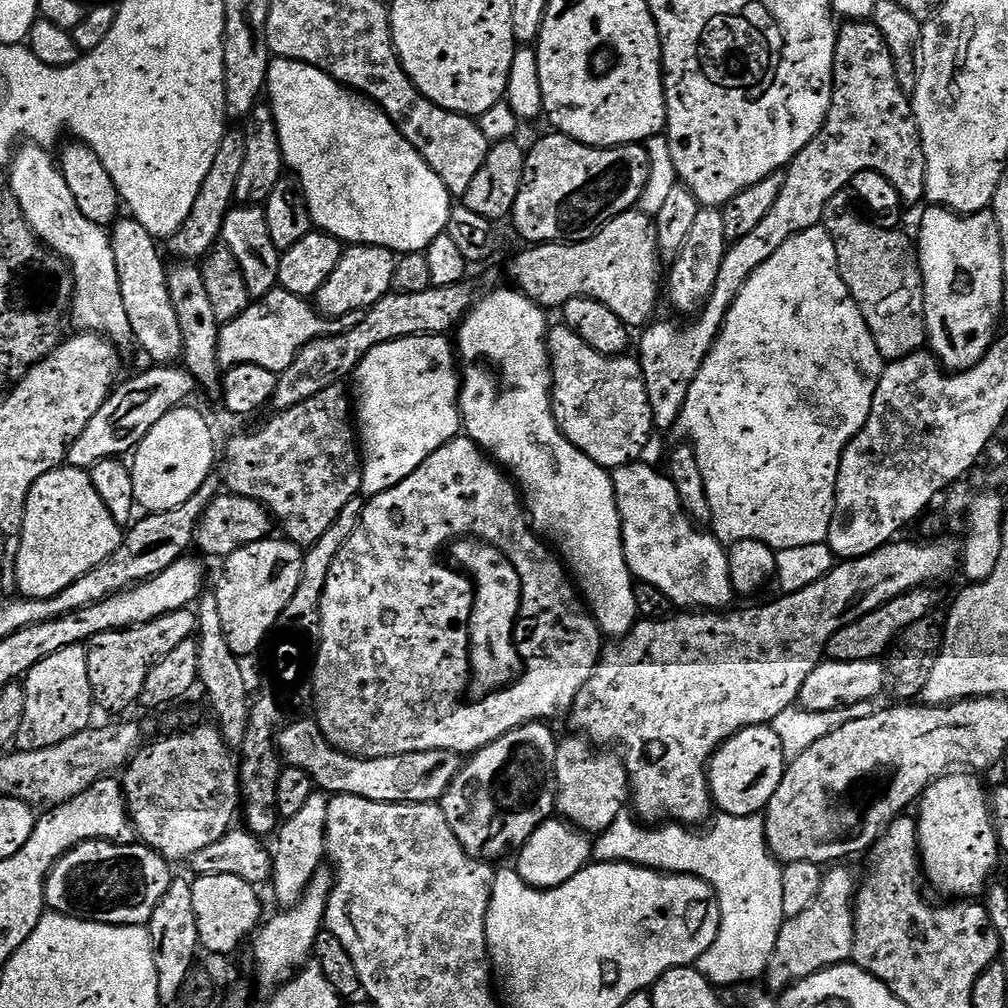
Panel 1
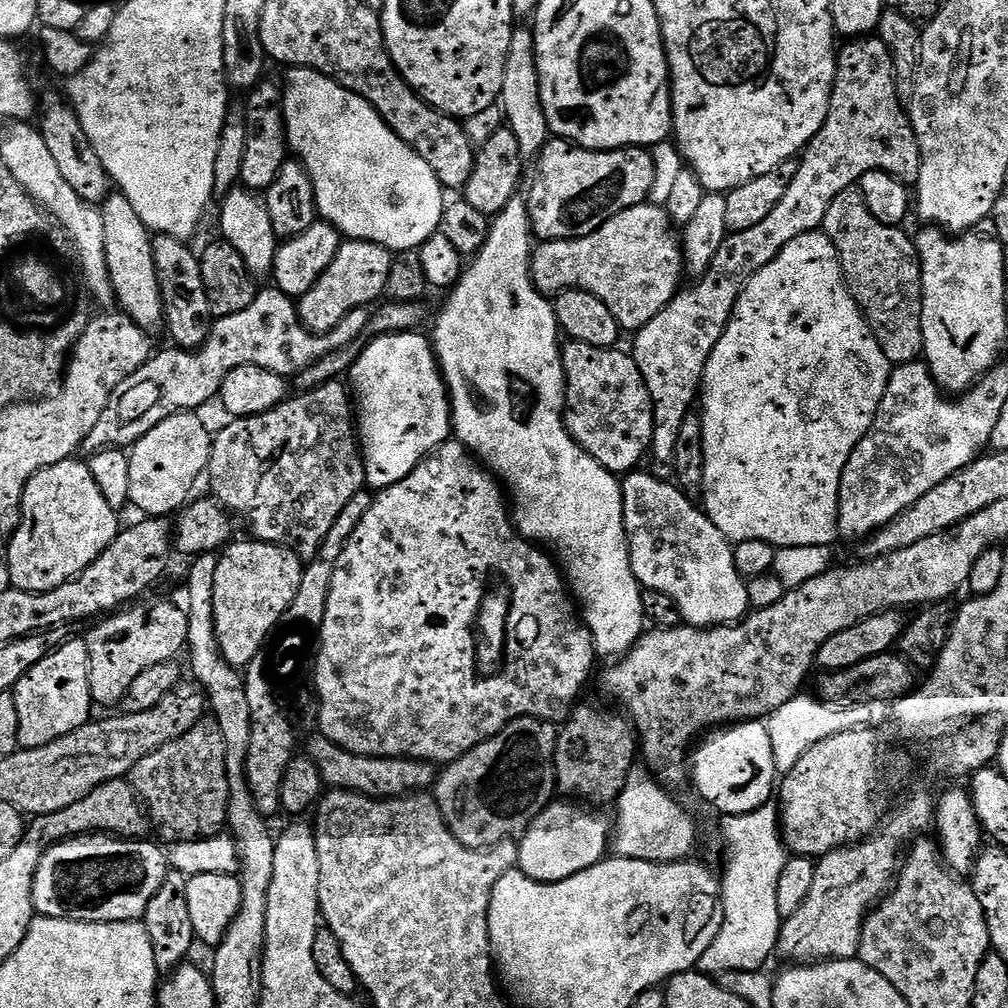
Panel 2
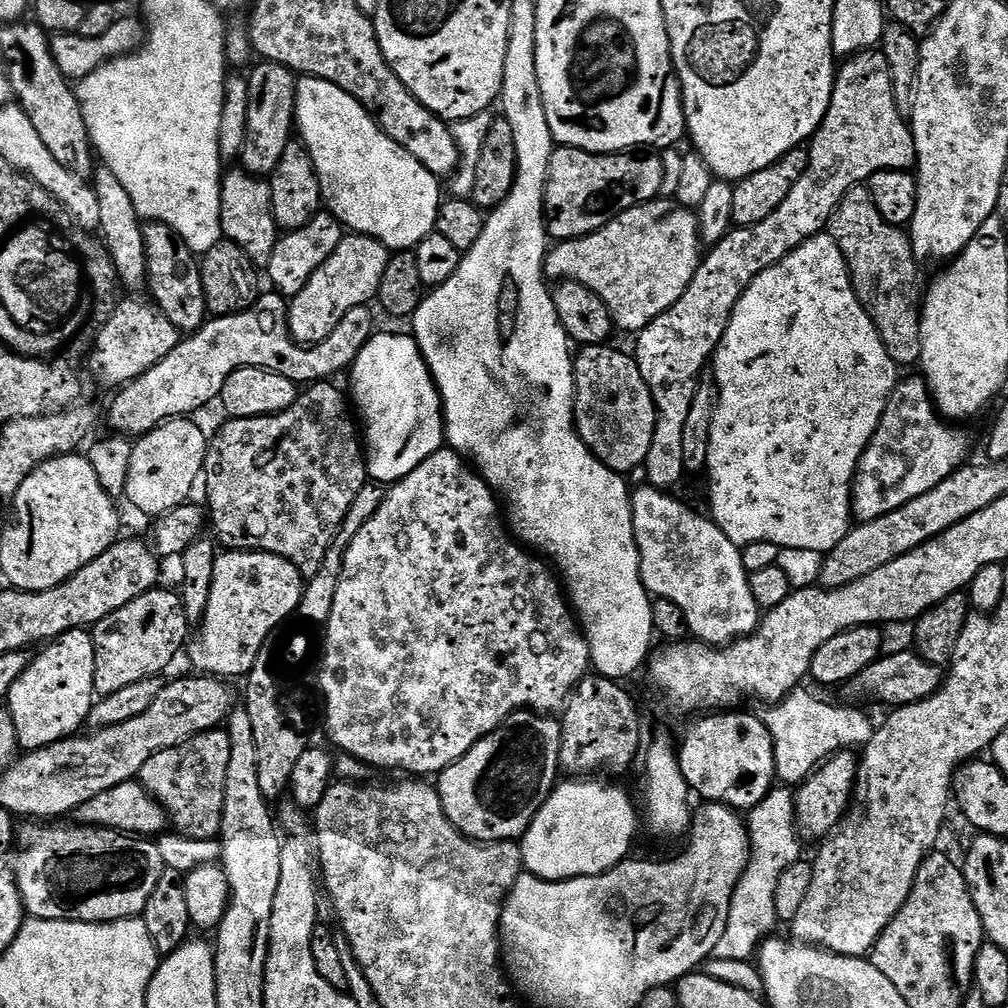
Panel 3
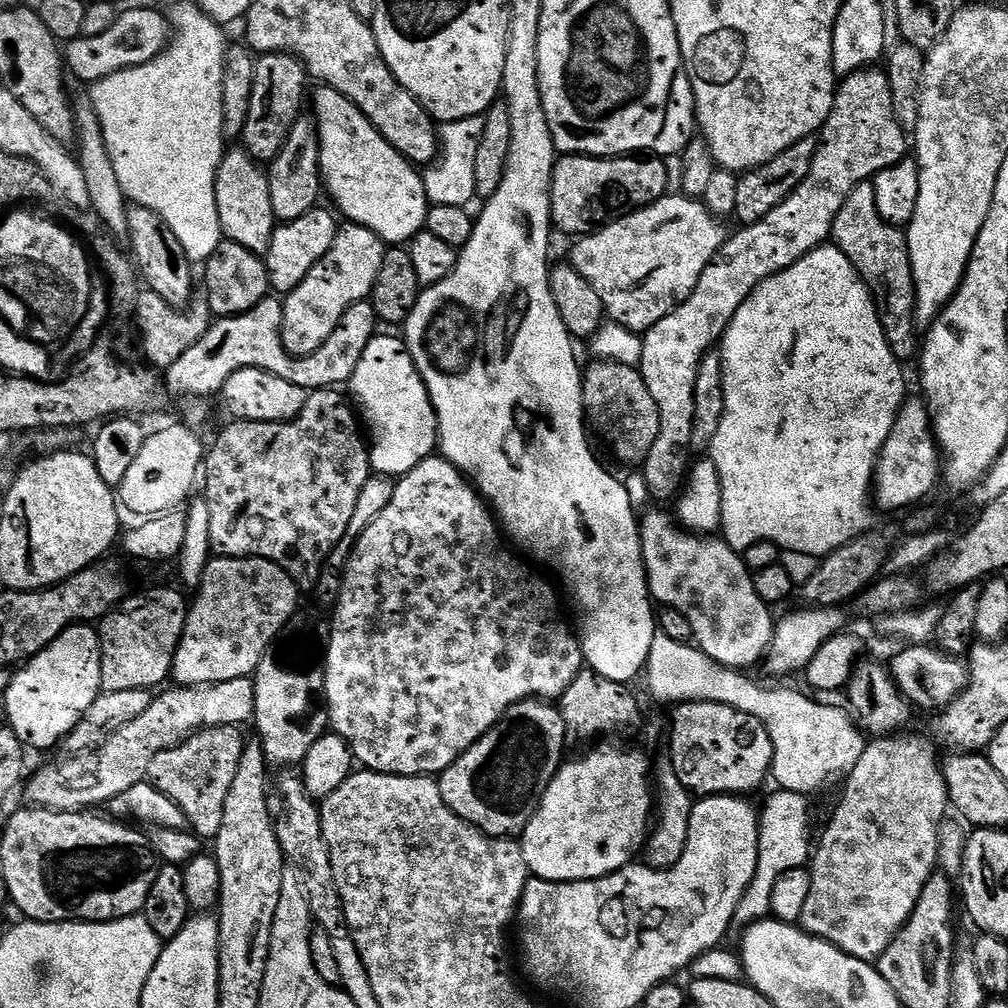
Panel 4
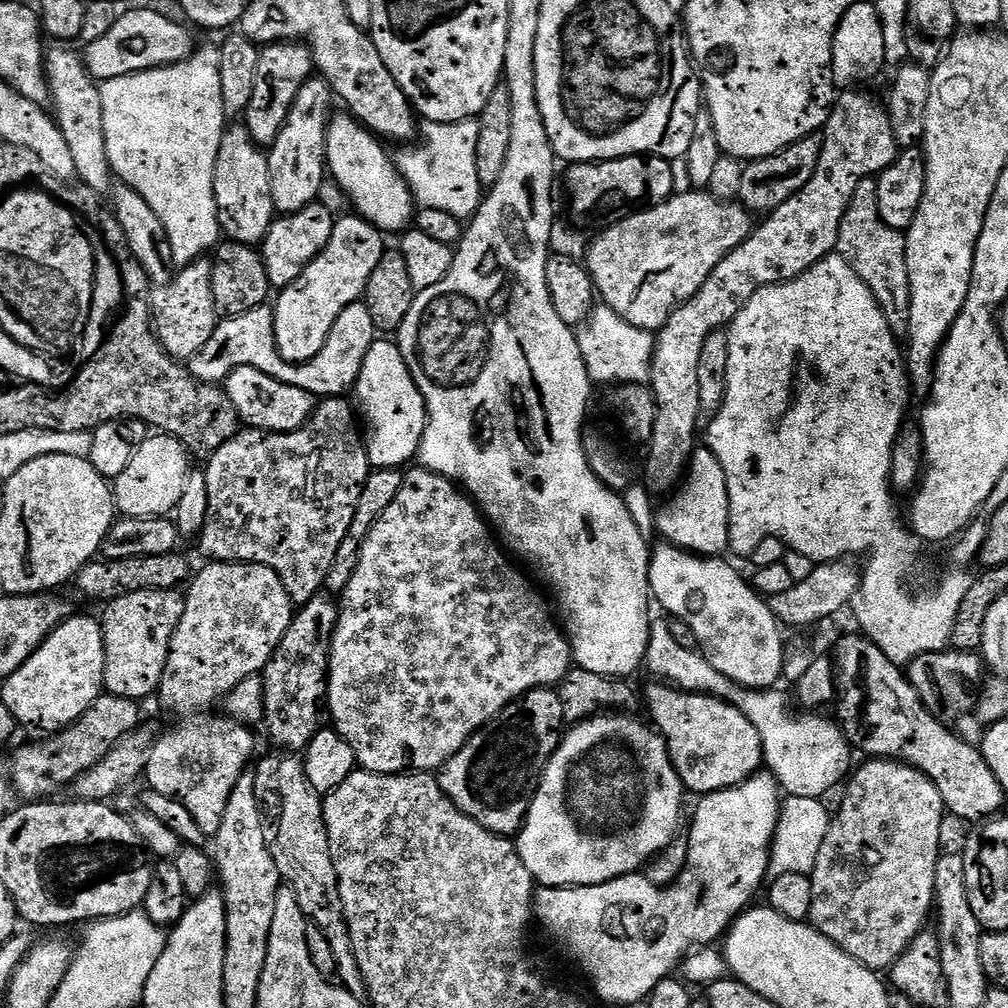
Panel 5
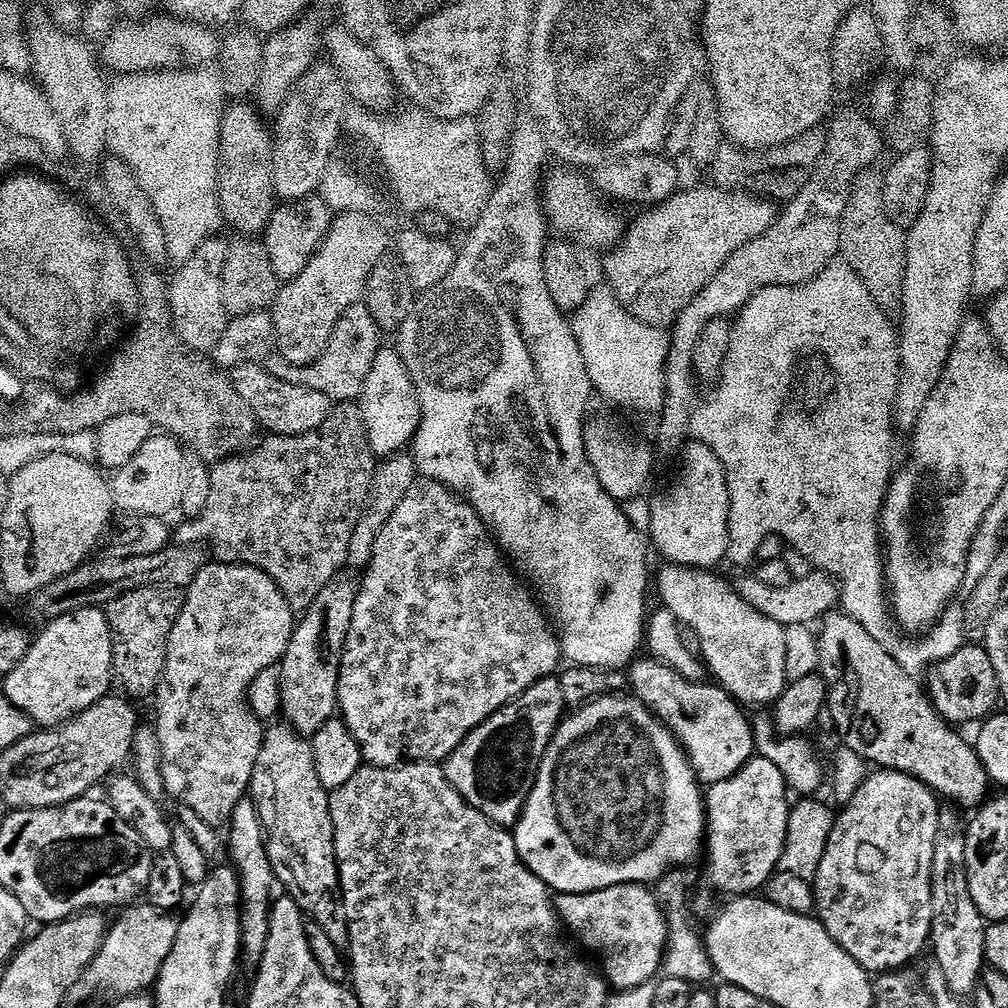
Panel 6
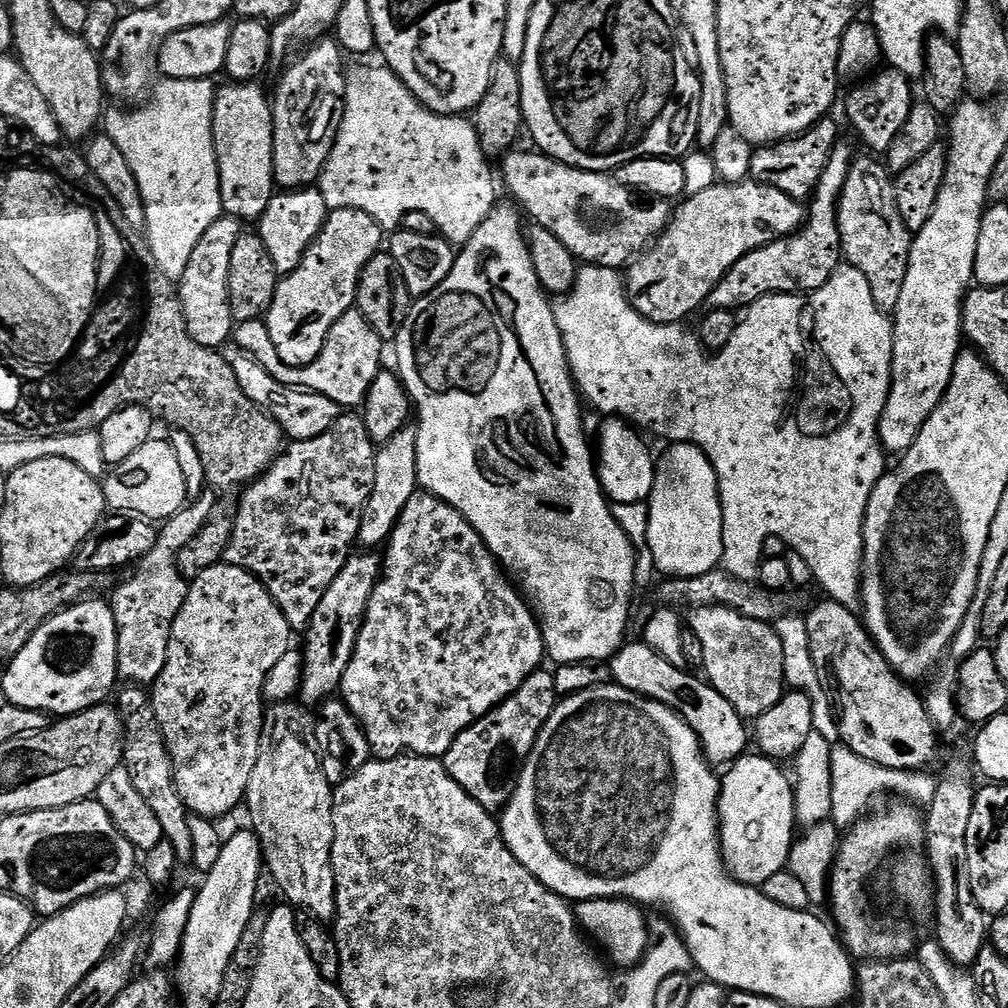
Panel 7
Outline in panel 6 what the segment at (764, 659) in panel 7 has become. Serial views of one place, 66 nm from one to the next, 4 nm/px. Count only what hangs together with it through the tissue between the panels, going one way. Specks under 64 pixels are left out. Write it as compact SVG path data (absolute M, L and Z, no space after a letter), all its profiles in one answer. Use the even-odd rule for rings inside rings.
M668 564L660 572L660 596L664 599L663 607L674 613L677 621L683 627L694 630L698 634L698 642L702 642L700 656L707 671L712 672L715 683L723 688L737 704L775 705L776 700L783 694L789 683L786 674L786 644L785 628L778 622L758 614L754 606L747 604L731 583L723 584L712 570L699 568L683 568L680 564Z

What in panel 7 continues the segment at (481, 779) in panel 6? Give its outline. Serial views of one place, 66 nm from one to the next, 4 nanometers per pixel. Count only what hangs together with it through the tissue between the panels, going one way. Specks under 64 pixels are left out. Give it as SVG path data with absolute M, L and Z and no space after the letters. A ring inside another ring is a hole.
M537 670L534 674L530 674L530 678L522 682L522 686L514 695L501 702L493 712L487 712L481 720L471 724L462 734L458 734L454 746L450 746L450 750L442 758L450 778L454 778L454 782L458 782L458 786L462 786L462 790L466 790L466 794L470 794L470 798L474 798L474 802L478 802L478 806L482 806L487 812L499 813L510 802L516 789L518 773L536 745L542 726L557 706L555 675L551 671L544 671Z

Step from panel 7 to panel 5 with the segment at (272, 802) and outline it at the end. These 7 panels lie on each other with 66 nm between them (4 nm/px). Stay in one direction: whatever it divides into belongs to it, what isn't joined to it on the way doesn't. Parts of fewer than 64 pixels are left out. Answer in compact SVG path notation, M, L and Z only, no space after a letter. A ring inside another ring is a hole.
M296 754L268 756L260 764L258 776L268 780L268 788L280 803L280 817L276 820L276 836L271 837L272 857L280 871L280 879L294 890L298 906L311 923L319 926L334 950L334 962L339 983L358 997L365 995L362 970L358 970L358 958L354 958L354 946L350 942L350 930L339 893L338 874L334 870L334 858L330 854L330 838L323 818L324 802L321 793L315 792L306 778L303 759Z

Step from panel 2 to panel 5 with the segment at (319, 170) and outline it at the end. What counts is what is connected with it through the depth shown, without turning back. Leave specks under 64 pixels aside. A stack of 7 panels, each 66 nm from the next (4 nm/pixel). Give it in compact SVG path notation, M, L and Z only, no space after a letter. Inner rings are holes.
M333 115L328 121L328 170L331 179L344 192L347 203L356 207L353 208L355 215L370 221L385 234L403 233L413 223L418 211L411 186L404 181L395 159L391 155L388 157L384 149L387 147L355 116L343 115Z

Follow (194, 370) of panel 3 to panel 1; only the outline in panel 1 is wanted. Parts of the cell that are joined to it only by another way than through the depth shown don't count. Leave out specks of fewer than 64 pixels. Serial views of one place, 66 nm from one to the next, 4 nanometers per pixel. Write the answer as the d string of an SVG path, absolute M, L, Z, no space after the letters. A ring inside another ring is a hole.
M277 286L270 294L253 299L241 316L221 327L218 358L225 369L235 364L253 364L279 374L294 362L302 346L323 336L342 334L358 326L363 317L364 312L351 312L335 318L322 316L305 297L295 296ZM148 366L145 372L130 377L125 384L117 383L109 391L106 402L102 402L102 410L98 410L98 414L94 414L94 418L90 418L86 430L82 430L82 434L78 434L78 438L68 448L67 463L73 468L91 470L99 460L127 457L140 445L142 438L146 438L146 434L154 426L154 422L158 422L158 418L162 418L170 410L181 407L187 401L184 399L192 391L197 391L197 388L196 379L183 366Z

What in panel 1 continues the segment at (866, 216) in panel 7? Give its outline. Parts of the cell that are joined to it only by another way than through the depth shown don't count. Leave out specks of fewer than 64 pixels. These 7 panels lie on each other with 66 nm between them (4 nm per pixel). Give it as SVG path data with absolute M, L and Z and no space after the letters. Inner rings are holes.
M847 191L834 194L834 198L826 202L822 227L830 234L830 238L834 238L834 250L838 254L836 268L842 274L842 282L846 282L858 310L862 310L862 318L866 318L866 326L870 334L874 334L878 350L884 355L885 361L901 360L921 351L926 344L924 279L920 273L920 257L911 235L908 237L904 232L895 232L892 229L895 227L881 226L871 219L863 220L852 209L852 204L853 197Z

